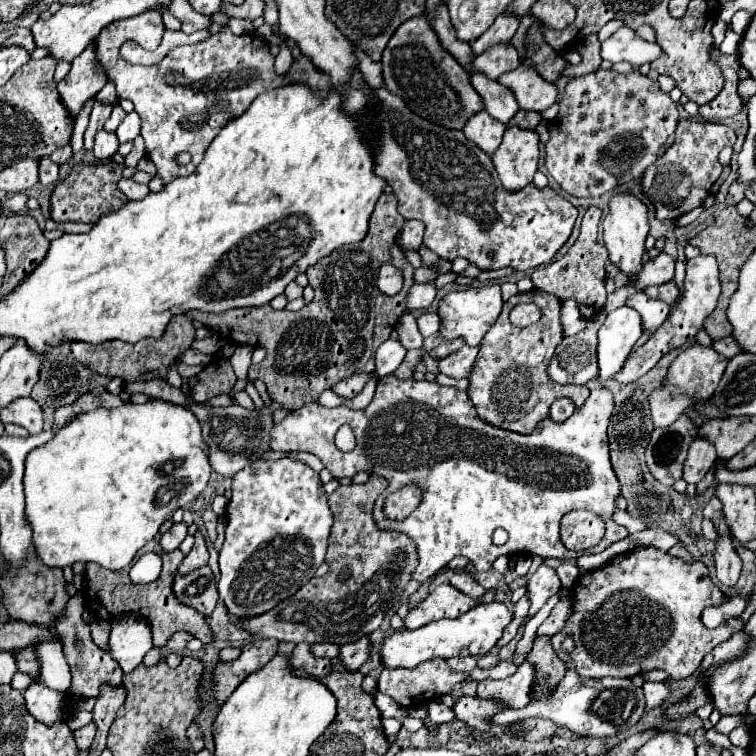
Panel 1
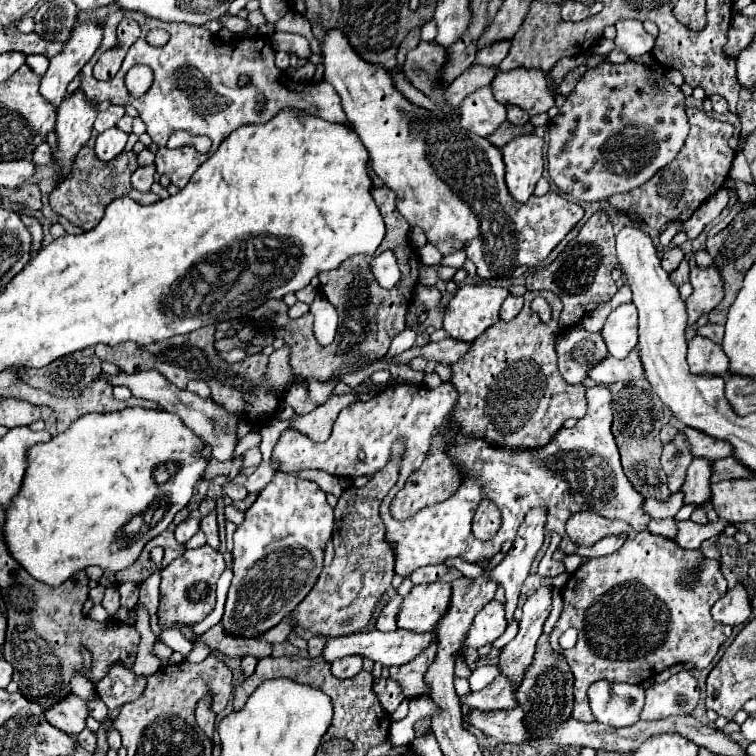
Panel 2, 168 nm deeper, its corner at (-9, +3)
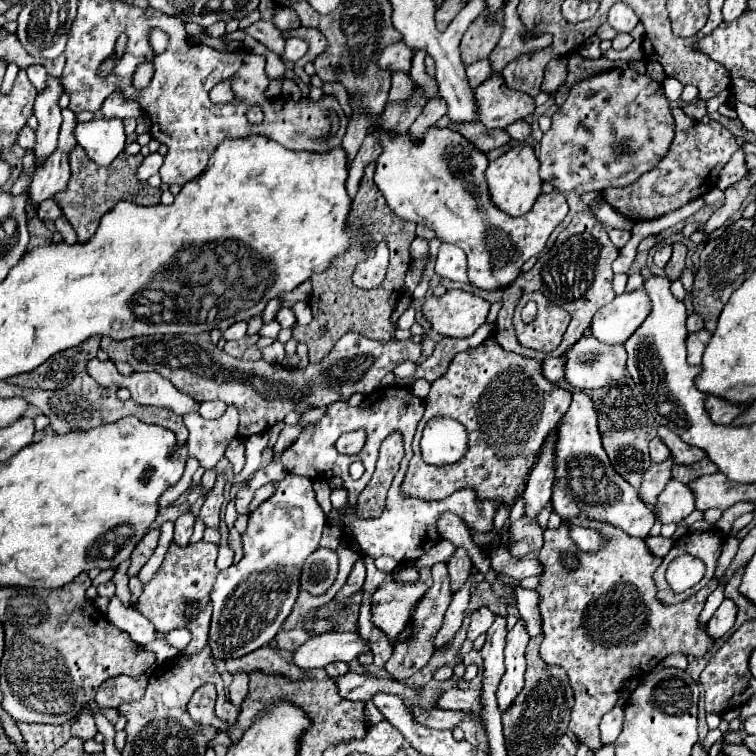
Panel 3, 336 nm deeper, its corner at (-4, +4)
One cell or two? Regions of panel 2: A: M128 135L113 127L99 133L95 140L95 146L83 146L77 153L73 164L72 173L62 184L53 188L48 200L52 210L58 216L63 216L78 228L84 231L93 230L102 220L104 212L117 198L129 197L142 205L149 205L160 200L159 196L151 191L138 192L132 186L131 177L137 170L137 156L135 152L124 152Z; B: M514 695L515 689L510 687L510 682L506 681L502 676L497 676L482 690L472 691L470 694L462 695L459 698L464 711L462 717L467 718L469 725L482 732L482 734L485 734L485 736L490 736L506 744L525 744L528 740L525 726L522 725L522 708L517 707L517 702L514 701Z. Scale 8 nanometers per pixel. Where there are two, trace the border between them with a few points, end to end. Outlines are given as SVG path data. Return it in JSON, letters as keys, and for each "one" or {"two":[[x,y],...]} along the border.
{"A":{"two":[[94,147],[93,152],[101,161],[108,161],[121,151],[123,152]]},"B":{"two":[[516,707],[495,710],[468,708],[464,711]]}}

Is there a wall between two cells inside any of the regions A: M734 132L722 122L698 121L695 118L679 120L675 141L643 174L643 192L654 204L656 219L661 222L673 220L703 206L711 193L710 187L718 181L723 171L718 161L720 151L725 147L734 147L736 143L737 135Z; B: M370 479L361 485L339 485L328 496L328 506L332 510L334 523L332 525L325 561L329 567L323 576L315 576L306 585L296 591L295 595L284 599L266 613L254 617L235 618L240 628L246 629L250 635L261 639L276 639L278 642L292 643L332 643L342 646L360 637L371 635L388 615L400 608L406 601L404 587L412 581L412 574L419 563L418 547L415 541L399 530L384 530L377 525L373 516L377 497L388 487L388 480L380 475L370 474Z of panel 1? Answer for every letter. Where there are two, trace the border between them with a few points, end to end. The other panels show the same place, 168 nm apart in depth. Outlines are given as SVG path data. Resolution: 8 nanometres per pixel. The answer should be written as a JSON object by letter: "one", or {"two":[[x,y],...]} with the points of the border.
{"A":"one","B":"one"}

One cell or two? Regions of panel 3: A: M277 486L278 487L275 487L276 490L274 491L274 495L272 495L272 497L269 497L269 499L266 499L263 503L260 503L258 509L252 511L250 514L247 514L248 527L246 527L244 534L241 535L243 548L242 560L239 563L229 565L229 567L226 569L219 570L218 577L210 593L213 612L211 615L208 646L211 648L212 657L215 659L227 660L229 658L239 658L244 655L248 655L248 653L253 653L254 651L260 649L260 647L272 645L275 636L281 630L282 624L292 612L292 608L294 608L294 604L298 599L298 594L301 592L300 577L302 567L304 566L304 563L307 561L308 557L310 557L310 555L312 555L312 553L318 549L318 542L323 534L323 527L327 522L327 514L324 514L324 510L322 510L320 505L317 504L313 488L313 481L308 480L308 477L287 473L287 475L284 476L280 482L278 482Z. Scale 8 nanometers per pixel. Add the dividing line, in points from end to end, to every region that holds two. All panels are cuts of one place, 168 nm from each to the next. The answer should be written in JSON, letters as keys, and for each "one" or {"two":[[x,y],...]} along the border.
{"A":"one"}

